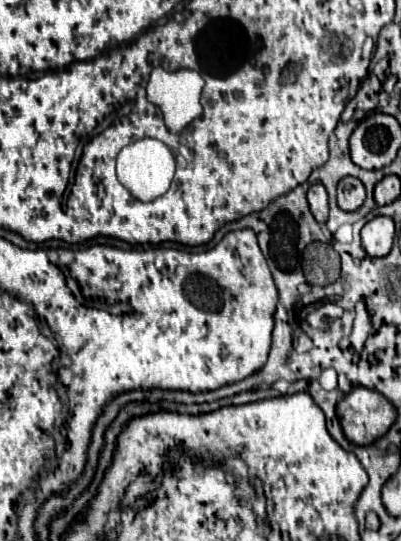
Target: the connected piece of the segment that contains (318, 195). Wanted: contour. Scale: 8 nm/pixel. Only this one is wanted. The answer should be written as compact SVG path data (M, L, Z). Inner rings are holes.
M321 183L311 185L307 199L309 199L309 207L311 207L311 213L317 219L317 223L321 223L321 225L327 223L327 191L325 191L325 187Z

